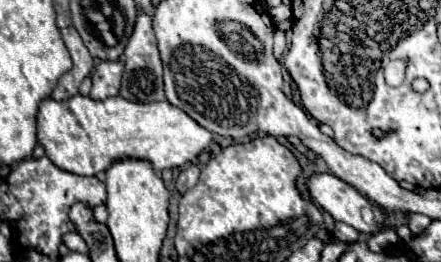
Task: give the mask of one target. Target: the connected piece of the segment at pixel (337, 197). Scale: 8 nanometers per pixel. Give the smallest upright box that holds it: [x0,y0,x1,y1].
[307,173,385,233]

